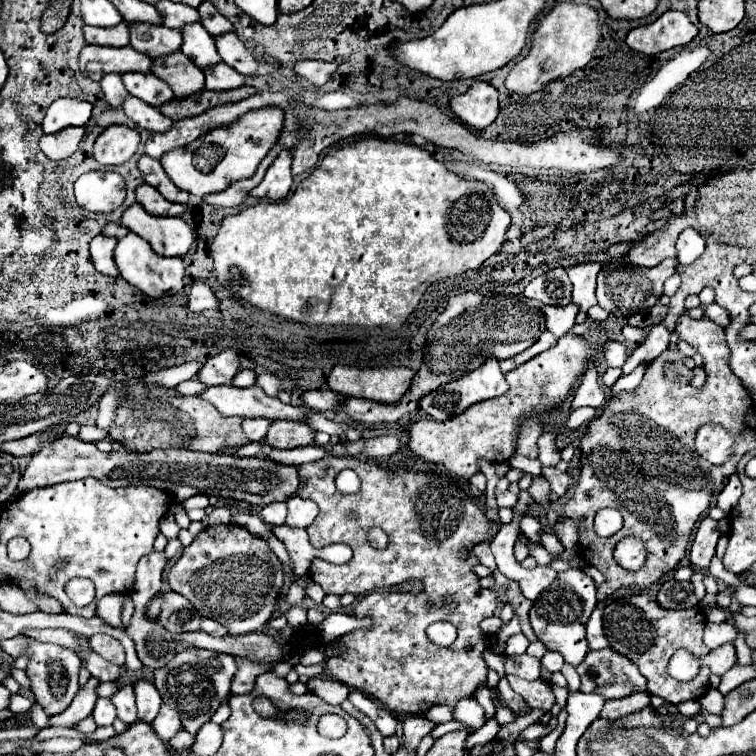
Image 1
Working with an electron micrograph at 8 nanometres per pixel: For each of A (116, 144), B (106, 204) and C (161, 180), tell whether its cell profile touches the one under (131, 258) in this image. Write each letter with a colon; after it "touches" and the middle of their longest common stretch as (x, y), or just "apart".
A: apart
B: apart
C: apart

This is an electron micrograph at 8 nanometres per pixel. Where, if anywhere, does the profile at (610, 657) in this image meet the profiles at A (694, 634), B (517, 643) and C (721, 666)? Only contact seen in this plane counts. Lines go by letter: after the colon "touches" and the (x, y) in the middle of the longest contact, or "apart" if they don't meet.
A: touches (634, 664)
B: apart
C: apart

